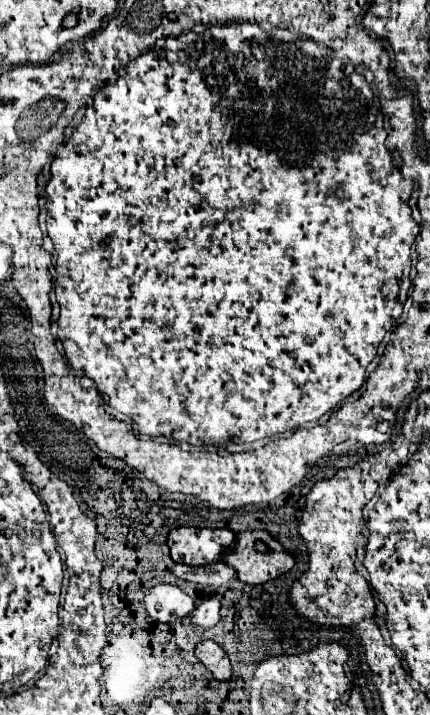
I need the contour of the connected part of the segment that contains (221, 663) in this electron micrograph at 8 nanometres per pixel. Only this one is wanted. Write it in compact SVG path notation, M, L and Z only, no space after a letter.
M201 641L195 647L195 657L213 673L215 679L229 679L231 677L231 665L221 645L215 641Z

